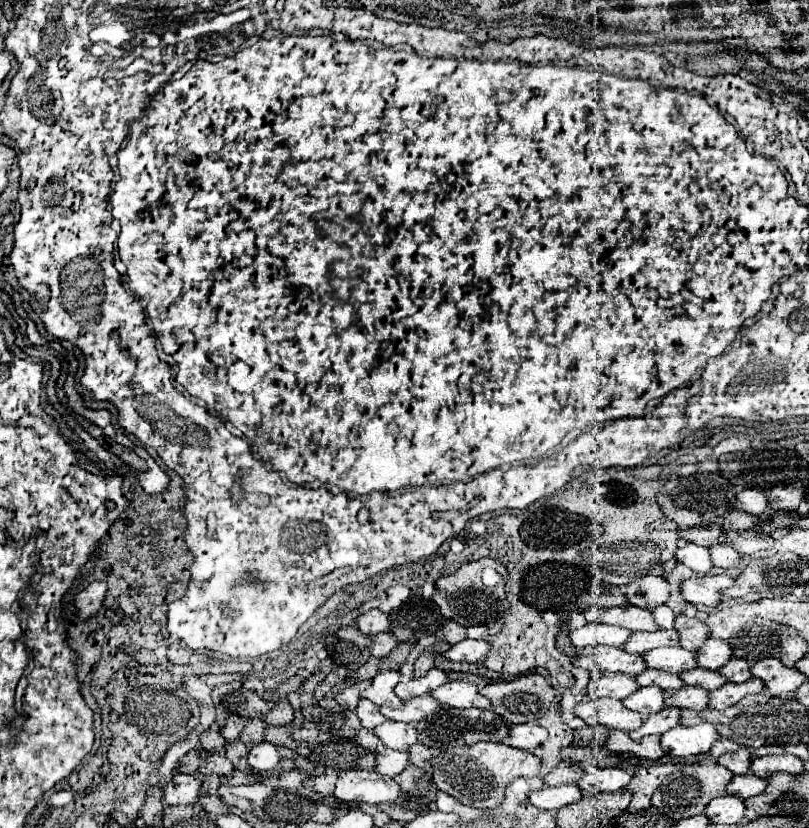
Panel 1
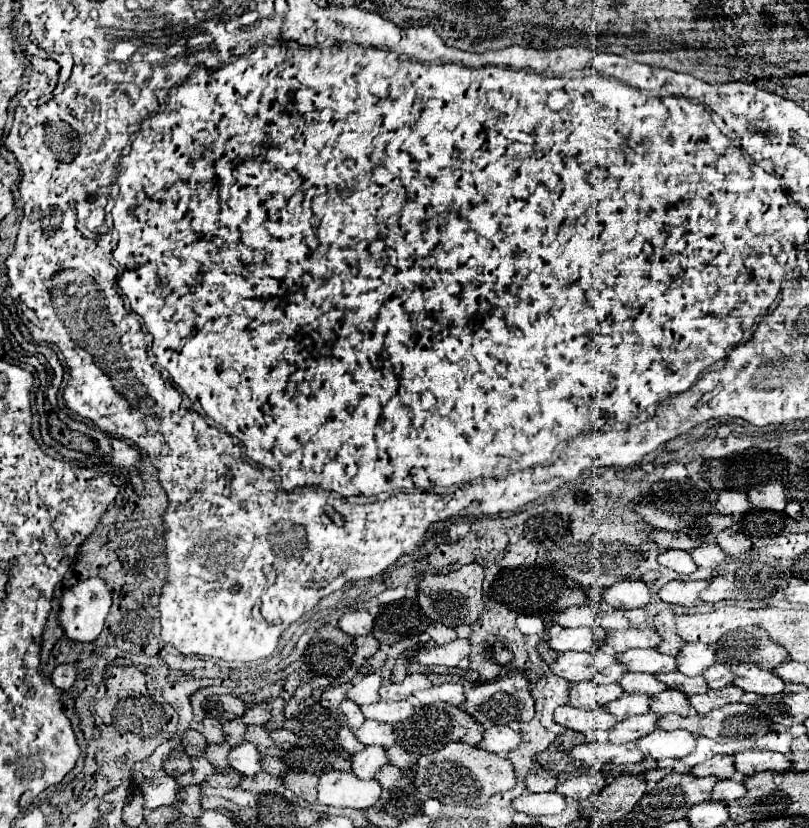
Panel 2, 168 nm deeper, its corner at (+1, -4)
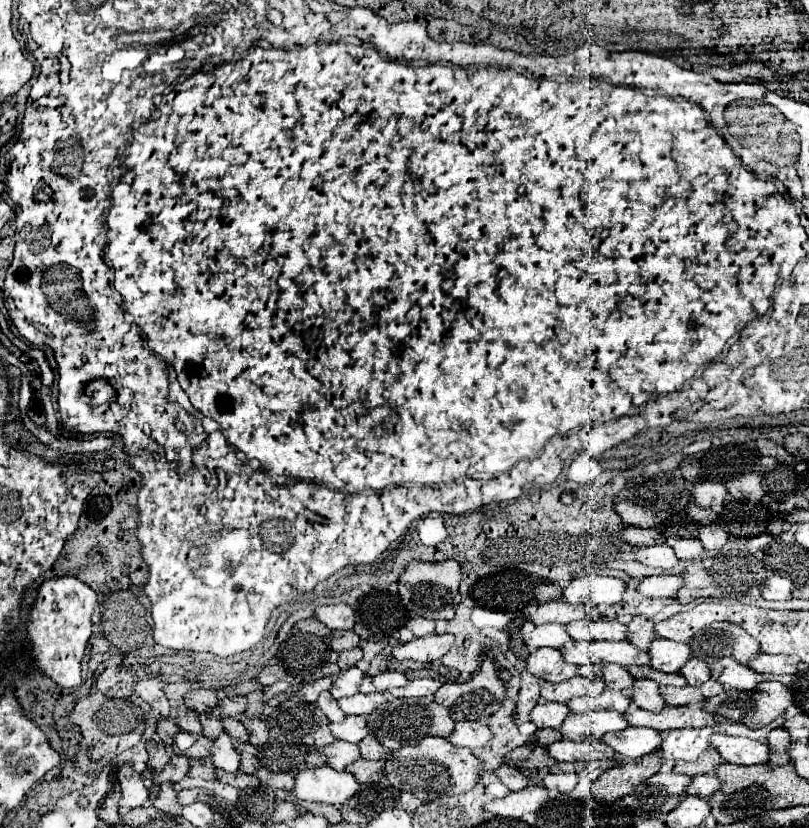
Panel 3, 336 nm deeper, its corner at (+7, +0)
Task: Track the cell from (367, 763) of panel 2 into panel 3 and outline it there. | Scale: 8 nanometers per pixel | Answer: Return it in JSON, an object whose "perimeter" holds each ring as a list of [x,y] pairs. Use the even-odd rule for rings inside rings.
{"perimeter":[[[336,741],[332,745],[326,745],[322,751],[328,757],[328,765],[332,769],[336,769],[336,771],[344,771],[350,763],[354,763],[354,761],[358,761],[362,757],[358,745],[346,743],[346,741]]]}

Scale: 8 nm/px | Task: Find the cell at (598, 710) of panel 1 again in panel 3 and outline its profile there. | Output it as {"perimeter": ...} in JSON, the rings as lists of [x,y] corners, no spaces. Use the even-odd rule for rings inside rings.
{"perimeter":[[[538,703],[532,711],[532,721],[538,725],[538,727],[552,727],[552,729],[558,729],[564,719],[570,715],[570,709],[566,709],[566,705],[562,703]]]}

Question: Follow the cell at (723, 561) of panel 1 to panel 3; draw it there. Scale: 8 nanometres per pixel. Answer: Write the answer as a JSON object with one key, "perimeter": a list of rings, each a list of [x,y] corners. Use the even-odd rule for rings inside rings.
{"perimeter":[[[690,537],[690,539],[678,539],[676,545],[674,545],[674,553],[676,553],[678,559],[692,561],[692,559],[700,559],[704,555],[704,547],[694,537]]]}

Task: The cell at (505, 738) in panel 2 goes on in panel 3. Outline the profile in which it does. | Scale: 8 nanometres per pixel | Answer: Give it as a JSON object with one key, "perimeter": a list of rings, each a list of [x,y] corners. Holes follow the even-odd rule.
{"perimeter":[[[462,721],[462,723],[456,723],[456,729],[448,737],[448,741],[452,741],[458,747],[478,749],[478,747],[488,745],[492,737],[494,737],[494,733],[490,731],[488,725],[478,723],[478,721]]]}

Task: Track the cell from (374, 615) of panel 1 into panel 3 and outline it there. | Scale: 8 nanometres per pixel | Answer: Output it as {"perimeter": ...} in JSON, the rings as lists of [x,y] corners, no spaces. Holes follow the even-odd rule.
{"perimeter":[[[322,605],[316,609],[316,619],[330,629],[352,629],[356,623],[356,613],[348,605]]]}

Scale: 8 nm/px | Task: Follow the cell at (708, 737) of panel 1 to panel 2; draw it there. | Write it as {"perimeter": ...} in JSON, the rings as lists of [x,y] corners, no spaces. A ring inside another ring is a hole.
{"perimeter":[[[656,729],[656,733],[650,733],[648,737],[642,737],[636,741],[638,749],[644,753],[644,757],[650,759],[680,759],[688,755],[694,749],[694,735],[688,731],[662,731]]]}

